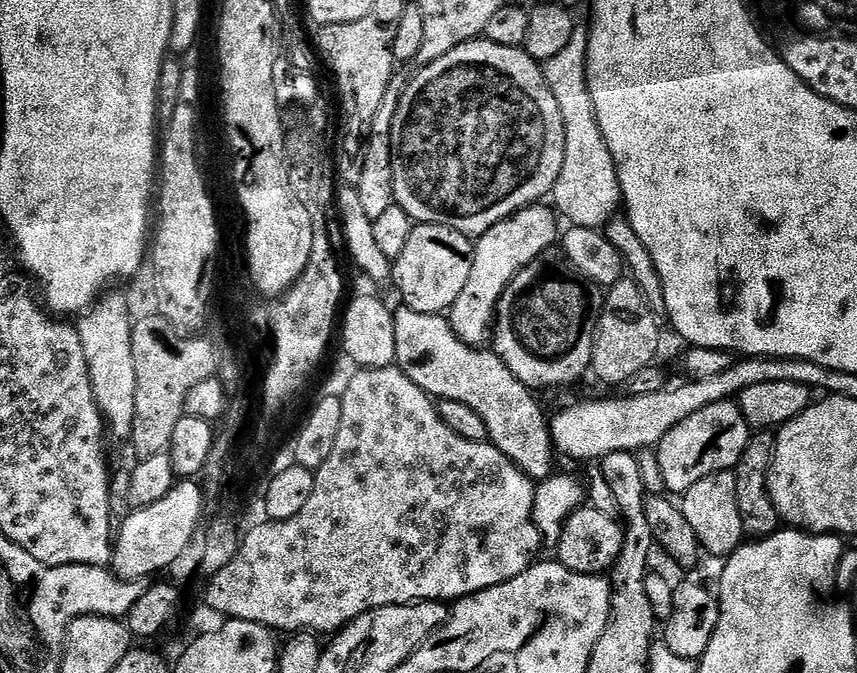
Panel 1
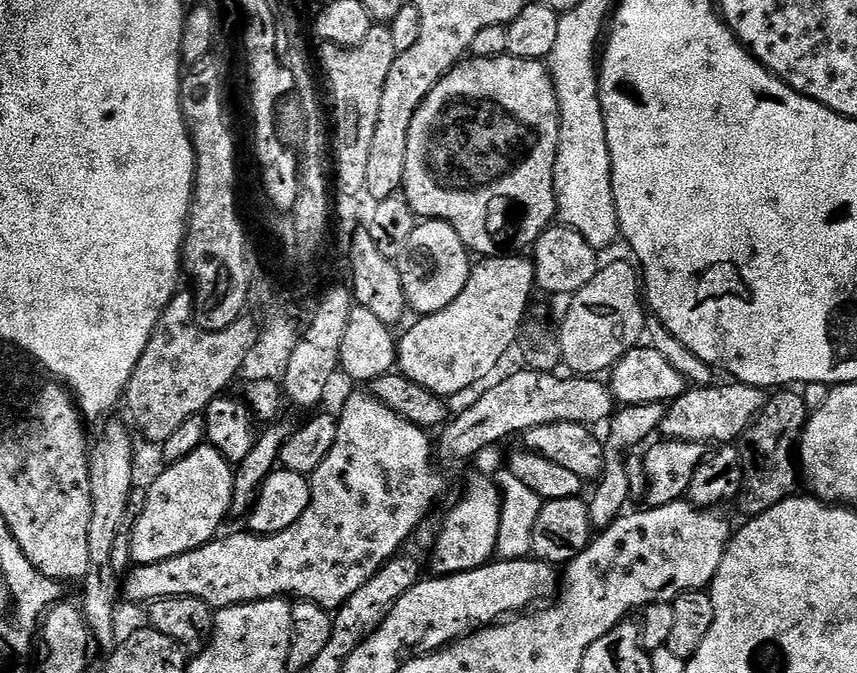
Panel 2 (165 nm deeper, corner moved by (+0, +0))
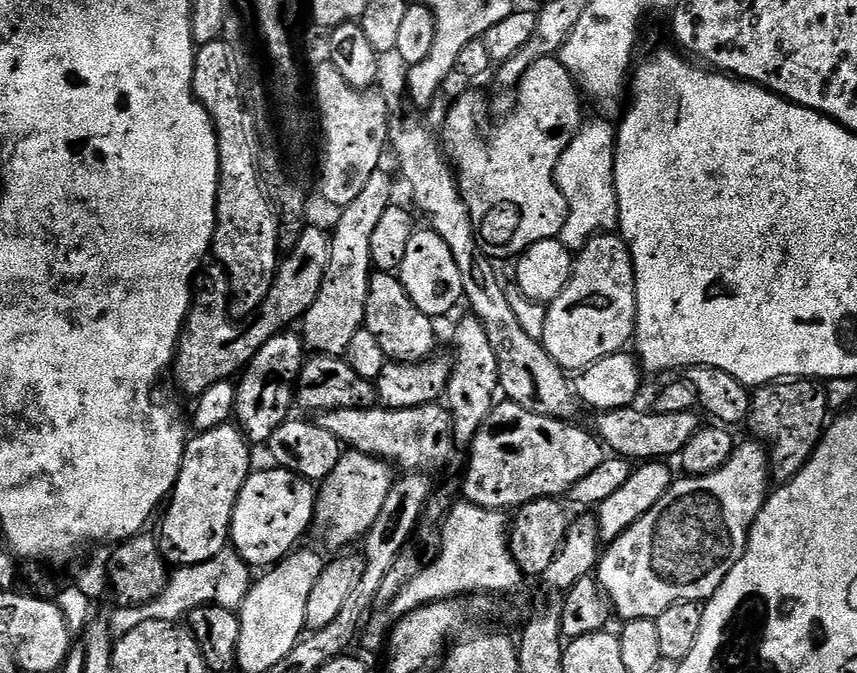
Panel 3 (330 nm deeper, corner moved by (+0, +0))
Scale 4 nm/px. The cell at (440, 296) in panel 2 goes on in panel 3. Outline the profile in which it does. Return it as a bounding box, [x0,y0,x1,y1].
[398,226,465,318]

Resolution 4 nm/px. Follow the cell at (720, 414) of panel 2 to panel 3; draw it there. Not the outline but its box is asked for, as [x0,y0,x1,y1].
[595,407,702,462]

